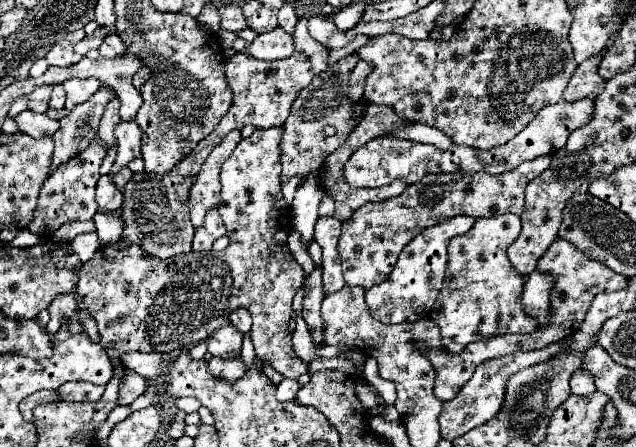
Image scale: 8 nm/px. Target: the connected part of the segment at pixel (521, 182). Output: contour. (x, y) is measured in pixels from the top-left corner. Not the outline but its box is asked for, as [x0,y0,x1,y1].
[337,155,550,289]

